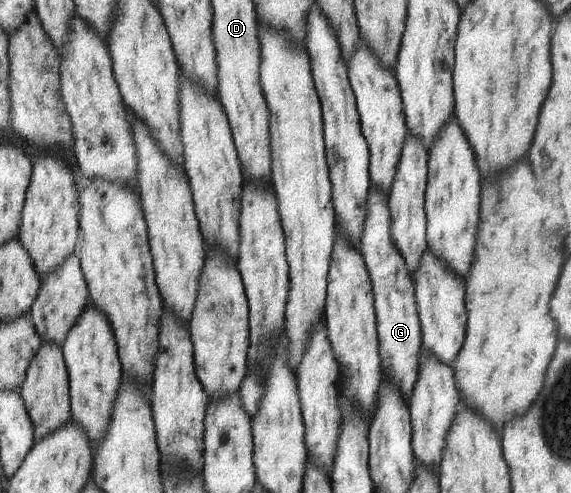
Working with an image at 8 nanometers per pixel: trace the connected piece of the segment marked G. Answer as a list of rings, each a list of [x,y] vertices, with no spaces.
[[[371,185],[368,200],[366,200],[366,222],[364,222],[364,236],[362,236],[361,252],[366,260],[372,278],[375,306],[377,314],[377,328],[381,343],[382,367],[394,384],[400,386],[402,398],[410,403],[414,394],[414,386],[420,374],[420,354],[422,354],[423,333],[421,319],[415,293],[415,279],[408,270],[404,254],[392,242],[392,214],[390,213],[390,198],[388,192],[378,190]]]

